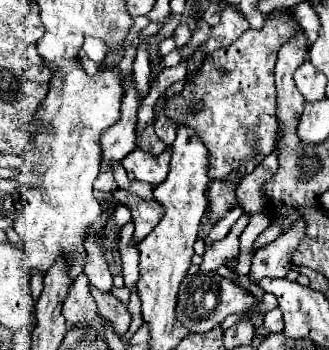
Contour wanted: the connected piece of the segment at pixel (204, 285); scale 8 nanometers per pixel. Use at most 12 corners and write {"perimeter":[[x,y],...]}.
{"perimeter":[[217,272],[185,276],[177,320],[207,332],[255,296]]}

